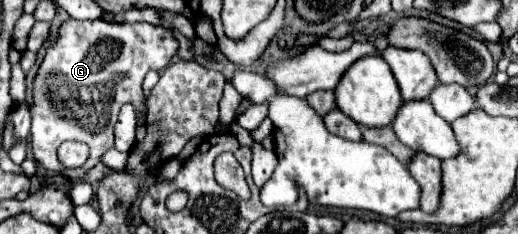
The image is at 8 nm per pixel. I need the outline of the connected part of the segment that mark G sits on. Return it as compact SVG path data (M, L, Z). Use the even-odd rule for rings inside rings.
M66 20L58 28L58 36L50 40L50 46L46 50L46 56L38 68L38 74L32 82L32 152L40 166L44 166L50 172L58 172L62 176L68 176L70 180L82 178L90 168L94 168L100 158L114 146L114 124L118 122L120 106L126 102L132 102L136 106L136 112L144 106L142 96L142 80L150 70L162 70L168 66L172 56L178 50L178 40L172 36L170 30L162 26L154 26L148 22L136 22L136 24L118 24L118 22L106 22L106 20ZM76 140L90 146L90 158L80 168L64 168L58 162L56 150L62 142Z

